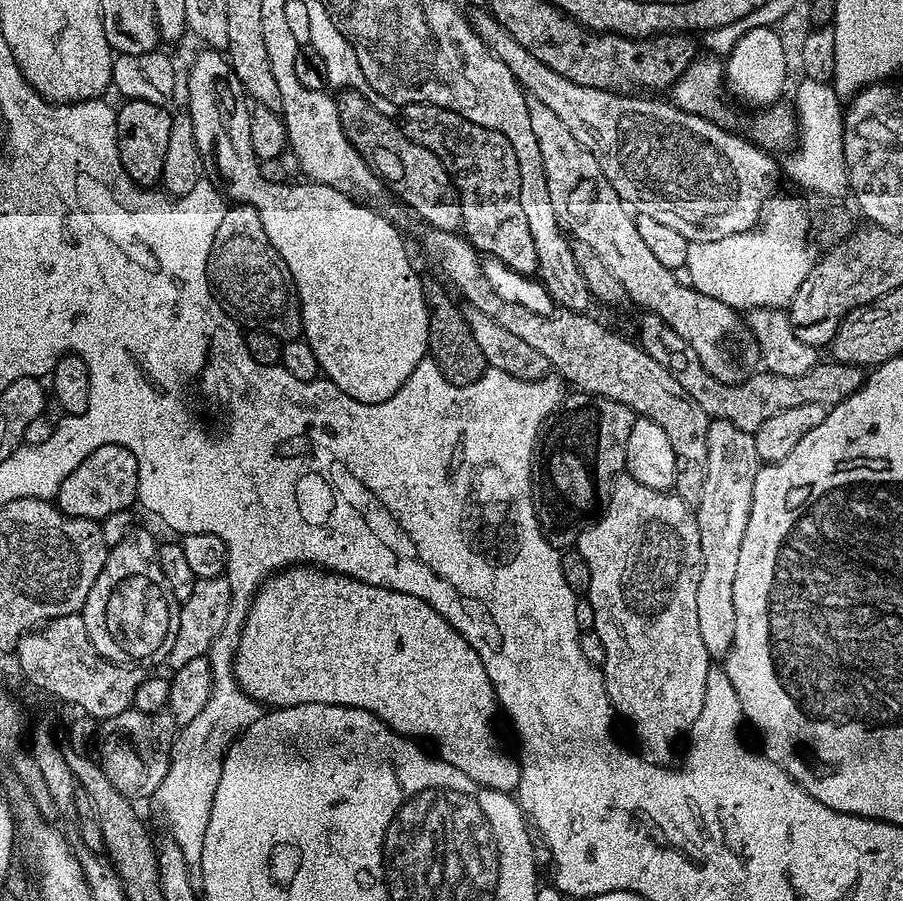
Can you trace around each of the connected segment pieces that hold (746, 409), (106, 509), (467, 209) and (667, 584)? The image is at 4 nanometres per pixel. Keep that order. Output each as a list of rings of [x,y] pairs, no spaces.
[[[644,312],[641,317],[638,337],[640,347],[650,354],[650,358],[666,366],[670,374],[674,374],[676,381],[687,390],[690,398],[694,398],[694,402],[698,402],[698,406],[702,406],[702,410],[706,410],[711,419],[734,422],[738,430],[755,434],[758,426],[762,426],[762,422],[767,422],[769,418],[774,418],[774,414],[782,414],[782,410],[791,410],[794,406],[806,406],[809,402],[829,406],[837,404],[850,398],[850,394],[859,390],[866,379],[865,369],[859,364],[819,362],[806,374],[794,377],[759,370],[753,376],[751,373],[740,384],[723,384],[708,373],[706,366],[702,366],[690,342],[674,334],[674,330],[670,330],[670,326],[662,322],[662,318],[658,318],[653,312]]]
[[[117,444],[98,446],[79,461],[76,469],[68,472],[66,482],[62,482],[54,492],[54,503],[67,516],[77,516],[97,522],[108,515],[126,512],[138,500],[138,462],[130,450]]]
[[[405,104],[402,108],[402,127],[405,136],[426,146],[446,166],[456,184],[462,206],[462,235],[476,251],[485,257],[493,256],[508,268],[528,276],[537,271],[538,254],[530,234],[530,222],[522,212],[520,171],[514,146],[506,142],[498,130],[478,126],[462,114],[433,104]]]
[[[618,475],[614,478],[607,508],[589,528],[584,529],[574,548],[582,554],[582,558],[586,558],[586,566],[590,566],[590,586],[586,598],[590,606],[594,606],[594,630],[598,638],[602,638],[602,647],[606,649],[606,662],[602,669],[606,694],[613,709],[628,719],[628,724],[632,727],[632,736],[636,739],[634,748],[638,755],[651,764],[671,765],[676,739],[683,732],[684,735],[691,733],[692,727],[698,722],[698,713],[702,711],[702,702],[706,702],[706,674],[710,667],[710,657],[698,628],[698,582],[702,582],[702,542],[698,538],[698,522],[693,505],[677,496],[675,491],[650,490],[650,486],[642,486],[642,482],[638,482],[633,476]]]

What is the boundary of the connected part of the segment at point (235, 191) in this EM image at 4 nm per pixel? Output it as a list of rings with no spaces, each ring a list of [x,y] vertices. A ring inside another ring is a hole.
[[[200,51],[204,52],[198,54],[196,52],[189,67],[189,104],[186,115],[190,117],[194,126],[194,142],[198,142],[198,154],[204,163],[205,173],[210,177],[211,183],[227,199],[229,196],[229,201],[237,204],[249,204],[254,206],[254,210],[258,210],[258,218],[262,218],[262,230],[266,230],[266,238],[270,238],[274,250],[278,250],[282,262],[286,262],[292,280],[296,284],[296,293],[300,299],[300,313],[302,314],[302,339],[310,346],[310,350],[314,350],[314,358],[318,358],[321,373],[331,380],[334,386],[338,386],[338,390],[350,394],[350,398],[354,398],[358,402],[366,402],[367,404],[386,402],[386,398],[398,394],[398,390],[406,382],[406,378],[410,378],[410,374],[414,374],[414,366],[418,366],[418,362],[422,362],[429,355],[428,307],[424,297],[424,280],[422,276],[416,273],[416,268],[412,265],[411,258],[408,257],[408,248],[404,245],[399,230],[386,217],[379,216],[376,212],[367,212],[364,206],[357,203],[353,197],[334,190],[325,184],[311,182],[303,182],[304,184],[292,184],[292,182],[275,184],[262,178],[259,167],[254,166],[254,157],[250,146],[250,108],[245,100],[242,82],[238,82],[231,64],[219,51]]]

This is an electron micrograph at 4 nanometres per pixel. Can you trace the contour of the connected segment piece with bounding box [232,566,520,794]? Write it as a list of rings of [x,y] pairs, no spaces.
[[[288,566],[278,572],[273,572],[271,576],[265,579],[264,583],[256,590],[256,596],[252,599],[252,605],[248,611],[246,622],[242,626],[240,641],[236,647],[236,656],[232,659],[232,669],[236,675],[238,686],[252,700],[257,700],[261,706],[273,708],[289,708],[299,704],[337,704],[347,708],[361,708],[370,714],[377,716],[383,724],[388,725],[392,731],[399,736],[415,738],[417,741],[425,742],[429,740],[436,749],[435,755],[441,760],[445,760],[450,766],[462,770],[466,778],[472,778],[482,786],[490,790],[499,792],[515,793],[520,787],[520,762],[515,755],[507,756],[500,749],[500,744],[496,741],[496,736],[492,733],[492,719],[498,716],[498,705],[496,703],[496,691],[486,674],[486,666],[482,666],[482,658],[446,622],[434,606],[422,602],[414,594],[402,594],[398,590],[390,590],[382,586],[370,586],[366,582],[356,580],[353,576],[343,576],[337,572],[329,572],[323,568],[315,566]]]

